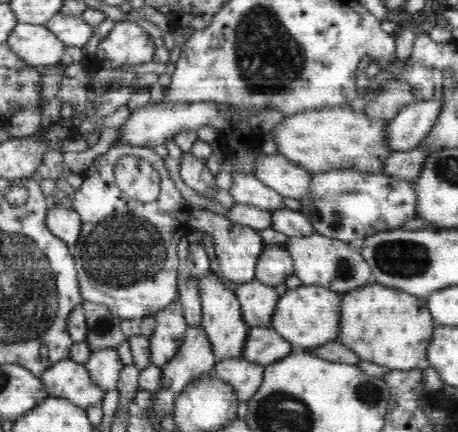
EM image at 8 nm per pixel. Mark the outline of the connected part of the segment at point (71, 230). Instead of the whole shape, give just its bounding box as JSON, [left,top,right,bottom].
[45,204,82,246]

